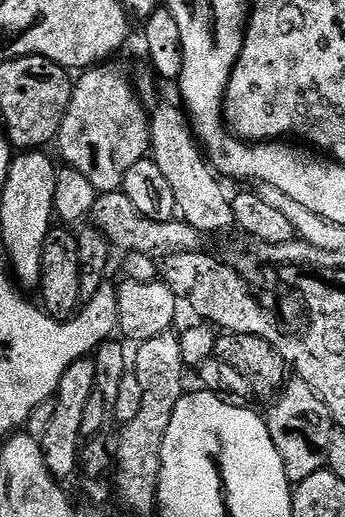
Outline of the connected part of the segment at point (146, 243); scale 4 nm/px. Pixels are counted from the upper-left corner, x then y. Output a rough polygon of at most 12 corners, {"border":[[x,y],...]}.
{"border":[[121,191],[101,194],[93,228],[123,254],[199,251],[186,221],[153,221]]}

